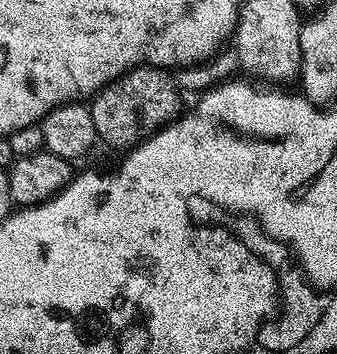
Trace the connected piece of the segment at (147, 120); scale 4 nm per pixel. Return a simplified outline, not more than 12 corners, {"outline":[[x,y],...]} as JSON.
{"outline":[[127,70],[90,102],[102,144],[122,151],[180,116],[164,70]]}

